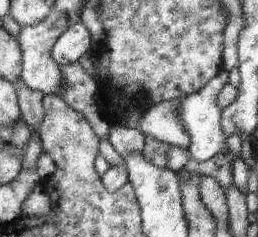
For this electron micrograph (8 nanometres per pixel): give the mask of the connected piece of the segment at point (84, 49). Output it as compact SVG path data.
M82 21L75 23L57 39L52 48L53 60L57 66L73 65L91 50L90 44L90 32L87 27Z

